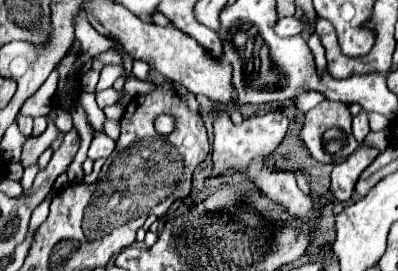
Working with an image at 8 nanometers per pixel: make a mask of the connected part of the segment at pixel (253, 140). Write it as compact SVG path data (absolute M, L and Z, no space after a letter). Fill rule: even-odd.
M279 111L271 113L271 117L253 117L253 119L245 119L241 125L233 125L227 113L219 113L219 117L213 123L215 129L215 139L213 139L213 171L211 175L217 177L225 171L237 171L243 173L247 177L251 177L251 181L257 185L257 189L271 199L273 203L283 207L283 213L291 219L303 219L309 217L313 213L317 213L317 205L311 197L303 195L295 183L293 173L285 171L285 169L275 169L273 165L269 165L269 157L275 153L275 149L281 145L285 133L289 127L289 119L285 115L281 115Z

